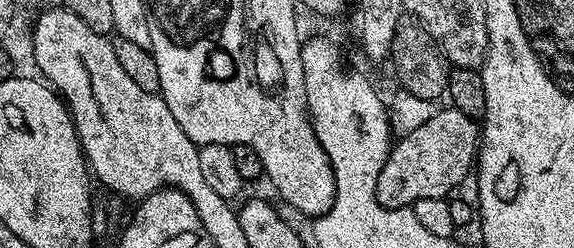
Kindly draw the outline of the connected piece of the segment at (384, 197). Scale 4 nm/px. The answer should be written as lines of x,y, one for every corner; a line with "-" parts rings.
446,105
434,117
417,126
412,133
401,136
391,146
390,155
386,158
384,169
380,169
380,177
376,181
376,197
382,207
400,209
413,208
416,201
424,201
424,197
446,199
463,186
466,174
472,171
476,163
476,156
480,146
480,127
473,118
466,116
460,109

